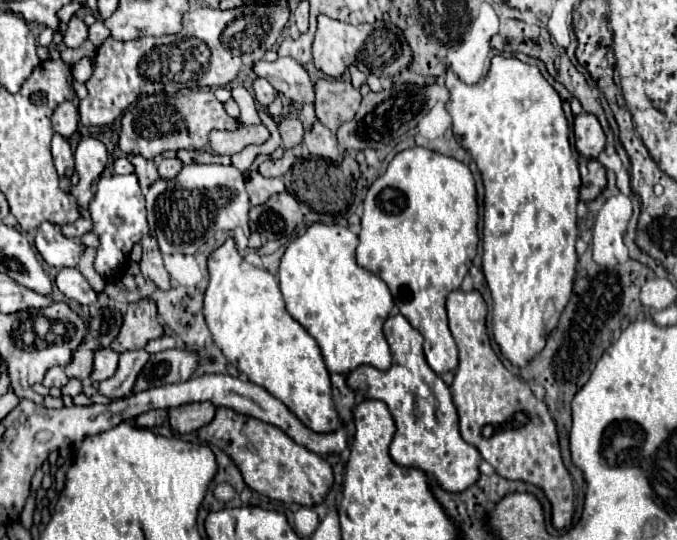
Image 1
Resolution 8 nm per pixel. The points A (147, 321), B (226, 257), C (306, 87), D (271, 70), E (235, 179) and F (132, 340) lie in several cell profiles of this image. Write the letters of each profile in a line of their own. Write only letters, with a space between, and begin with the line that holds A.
A F
B
C D
E

